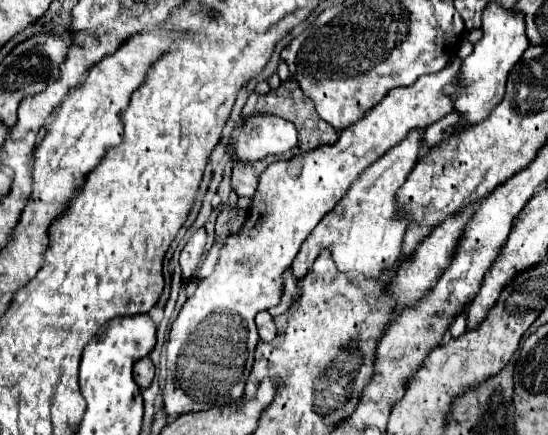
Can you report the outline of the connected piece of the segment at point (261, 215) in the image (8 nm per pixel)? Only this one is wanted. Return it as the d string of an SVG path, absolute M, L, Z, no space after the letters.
M454 58L448 64L448 68L436 74L420 76L420 80L416 80L416 84L408 88L394 88L376 108L372 108L372 112L368 112L364 120L360 120L360 124L354 124L350 130L344 130L338 136L336 144L330 144L330 146L326 144L316 150L292 156L286 162L274 162L260 174L260 184L256 188L244 226L236 234L228 236L220 252L216 270L212 272L212 276L202 278L198 282L194 294L186 300L178 318L172 322L170 338L166 346L166 354L168 354L166 368L170 372L162 388L164 408L170 418L228 402L228 400L222 400L222 396L240 398L244 394L244 384L248 380L248 372L252 370L254 350L258 344L258 330L254 324L254 316L280 302L280 296L284 290L282 274L292 266L292 260L298 254L302 242L324 218L324 214L328 214L340 202L344 192L364 172L364 168L368 168L368 164L376 162L384 152L388 152L392 146L404 140L410 130L426 130L428 126L444 118L448 112L452 112L452 100L442 94L442 88L456 80L460 72L460 62L462 62L460 58Z

